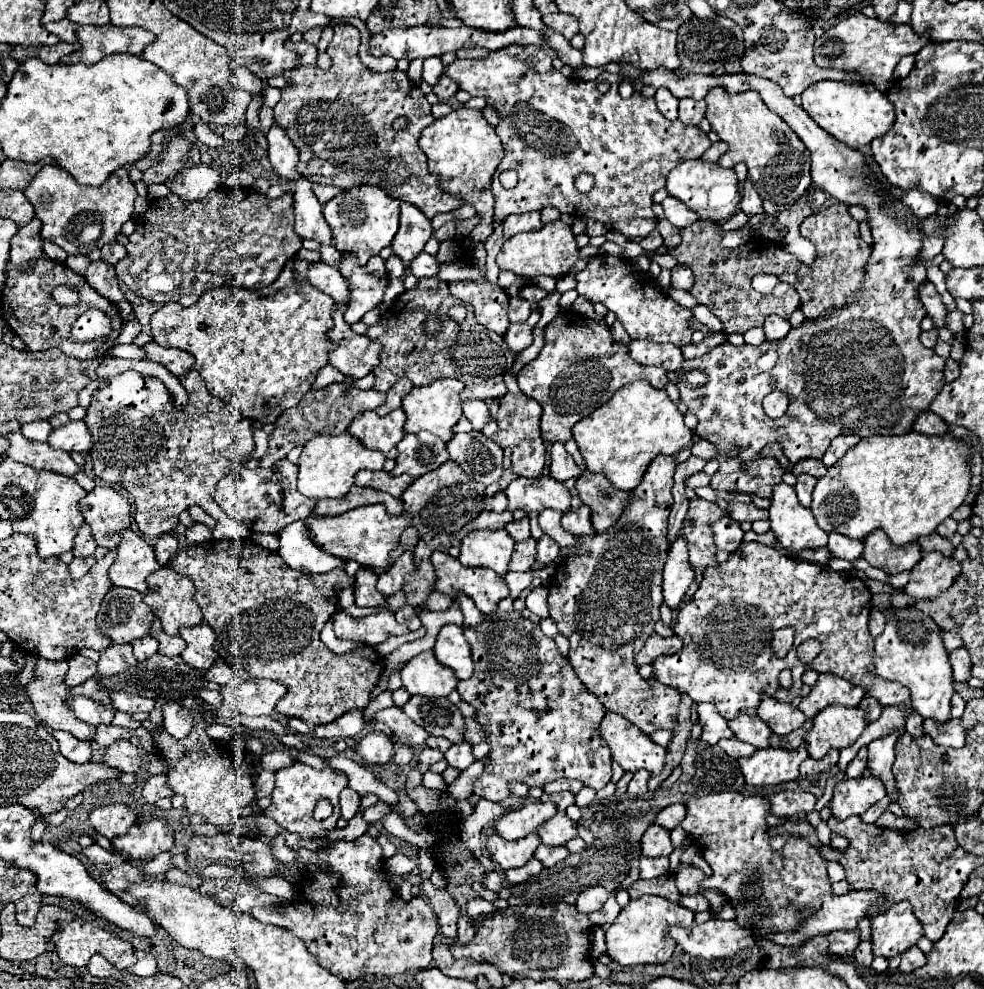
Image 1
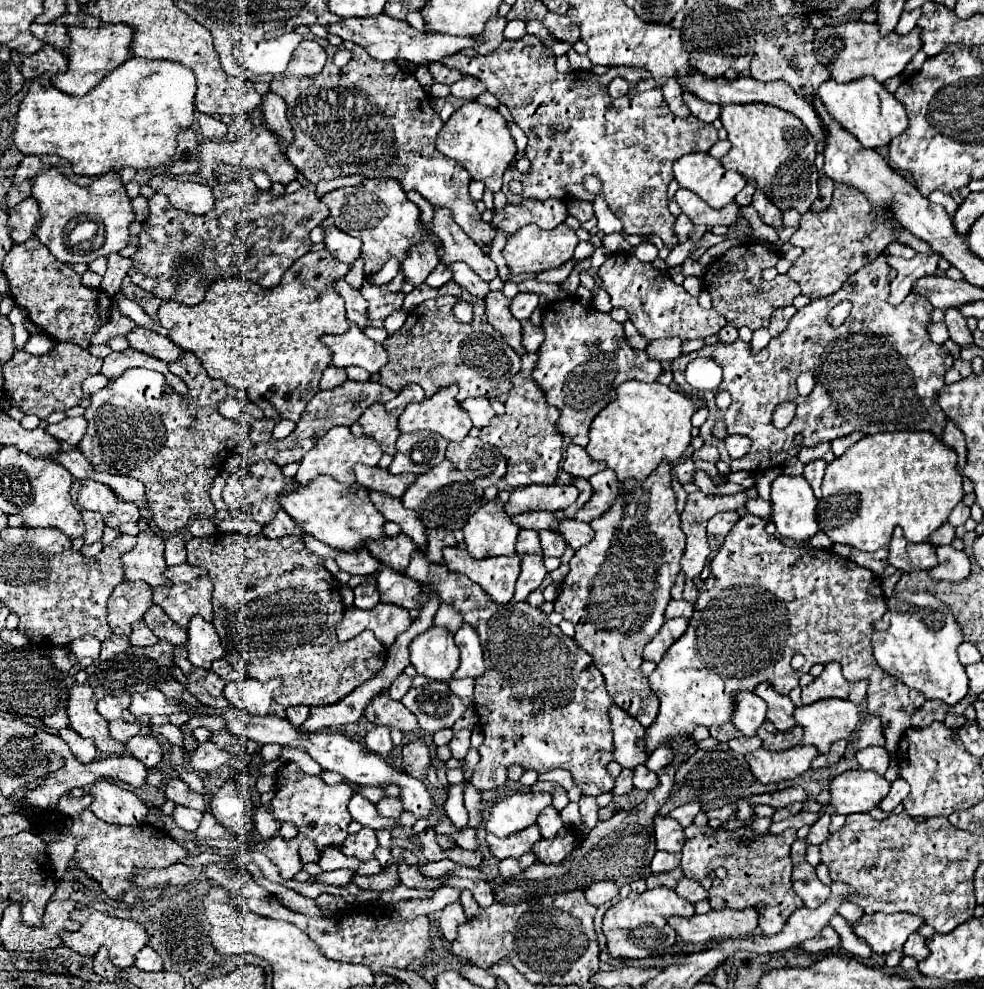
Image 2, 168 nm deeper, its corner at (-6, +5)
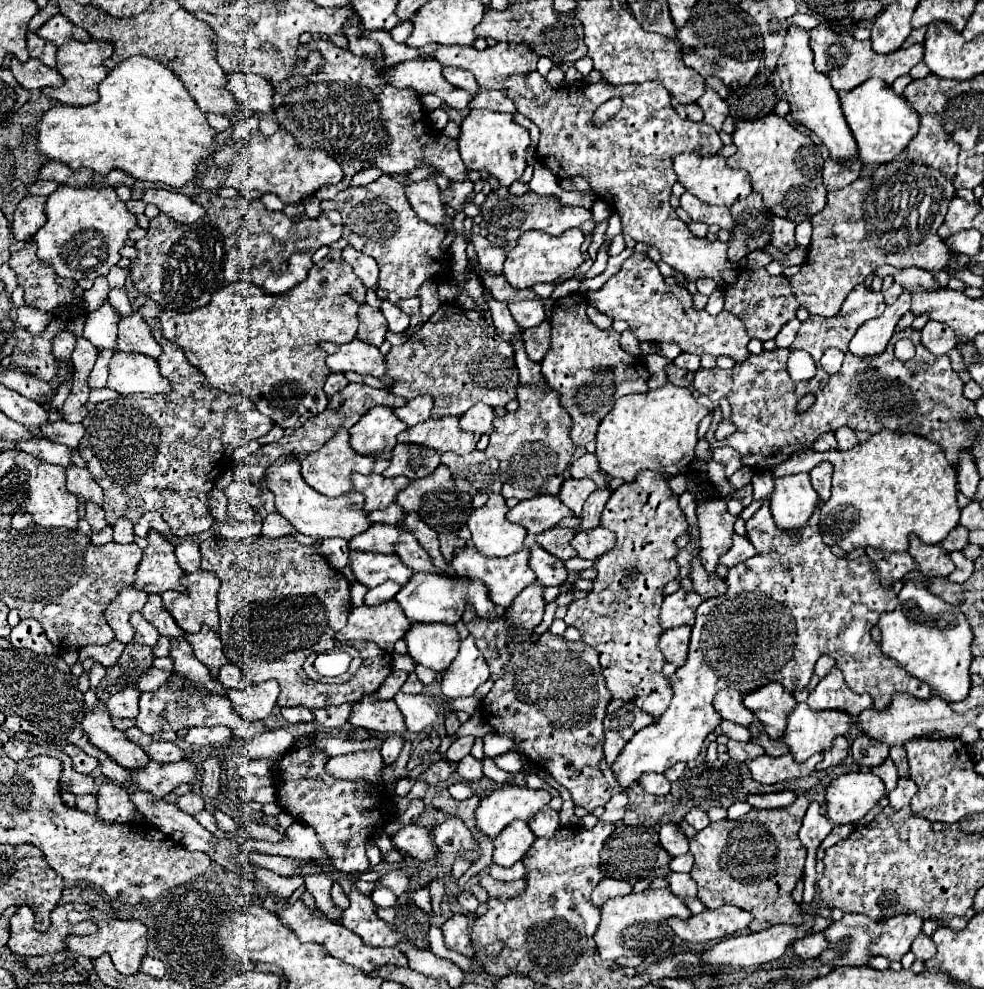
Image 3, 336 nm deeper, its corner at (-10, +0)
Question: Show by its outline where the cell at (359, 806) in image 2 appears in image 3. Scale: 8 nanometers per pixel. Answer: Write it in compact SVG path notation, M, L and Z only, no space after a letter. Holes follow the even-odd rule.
M418 825L402 827L398 833L392 835L392 843L398 849L408 851L410 857L414 857L418 861L432 861L438 851L438 847L432 839L432 833L424 827L418 827Z

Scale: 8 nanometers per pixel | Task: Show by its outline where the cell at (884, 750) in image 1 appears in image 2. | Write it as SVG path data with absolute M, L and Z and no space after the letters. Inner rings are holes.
M746 514L726 536L720 552L712 560L710 576L698 590L698 600L694 604L694 614L690 618L686 634L674 642L664 658L658 662L656 670L648 676L650 688L660 700L660 714L646 728L642 746L652 752L662 742L670 742L678 734L690 736L696 726L722 726L730 722L734 714L734 694L748 690L754 692L760 682L770 682L778 694L788 696L792 688L798 686L802 674L806 674L814 664L840 662L846 680L856 682L866 678L870 682L868 692L868 712L880 716L886 750L890 756L896 754L898 742L908 728L910 716L924 704L924 696L906 684L898 684L894 676L886 674L872 656L872 634L874 622L886 612L884 594L880 580L856 562L842 558L830 550L816 550L812 546L784 546L778 538L766 534L764 520ZM794 652L804 654L806 664L802 670L790 666Z

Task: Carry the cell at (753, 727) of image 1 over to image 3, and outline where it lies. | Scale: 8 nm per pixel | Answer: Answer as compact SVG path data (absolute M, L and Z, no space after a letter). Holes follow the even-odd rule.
M722 689L716 693L716 699L714 699L714 707L716 711L720 713L722 719L728 719L728 721L734 721L738 725L744 725L748 727L756 717L752 715L752 711L748 711L744 705L742 705L742 695L740 691L736 689Z

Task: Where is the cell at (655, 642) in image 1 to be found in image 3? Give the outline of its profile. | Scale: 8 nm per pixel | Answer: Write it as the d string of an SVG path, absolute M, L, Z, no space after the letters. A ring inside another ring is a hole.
M680 625L666 629L660 637L660 651L664 653L666 661L682 667L688 657L688 643L690 643L690 627Z

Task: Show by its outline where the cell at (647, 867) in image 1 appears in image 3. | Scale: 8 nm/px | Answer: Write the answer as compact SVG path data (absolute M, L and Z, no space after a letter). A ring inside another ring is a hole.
M686 853L686 855L678 855L670 861L670 871L678 871L678 873L690 873L694 865L694 855Z

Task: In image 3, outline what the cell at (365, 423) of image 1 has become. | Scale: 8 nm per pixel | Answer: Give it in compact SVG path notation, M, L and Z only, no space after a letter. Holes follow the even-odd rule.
M374 407L368 411L352 429L350 429L350 447L360 453L360 455L372 455L372 457L382 457L382 459L392 459L392 447L396 445L396 437L400 431L408 429L404 421L400 421L392 407Z

